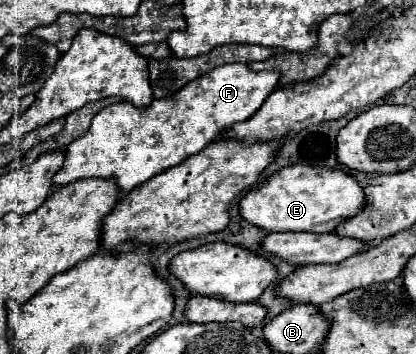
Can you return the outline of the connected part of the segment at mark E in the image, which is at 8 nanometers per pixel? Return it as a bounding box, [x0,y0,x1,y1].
[240,165,366,233]

